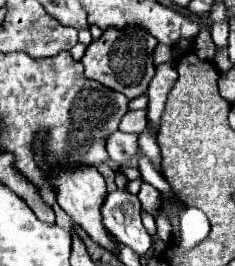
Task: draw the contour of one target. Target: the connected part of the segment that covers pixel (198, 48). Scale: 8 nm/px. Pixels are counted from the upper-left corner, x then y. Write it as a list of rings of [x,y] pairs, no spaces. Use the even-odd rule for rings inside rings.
[[[202,27],[201,32],[195,38],[193,44],[194,52],[200,59],[211,61],[216,53],[216,46],[213,44],[210,28]]]

